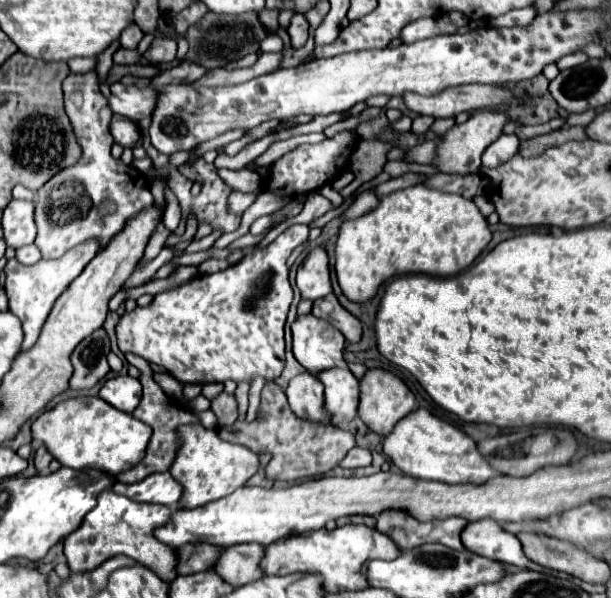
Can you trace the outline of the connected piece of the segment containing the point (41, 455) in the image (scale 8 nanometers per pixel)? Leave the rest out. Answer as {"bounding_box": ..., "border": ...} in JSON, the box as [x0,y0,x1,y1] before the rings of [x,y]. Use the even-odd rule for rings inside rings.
{"bounding_box":[35,446,53,474],"border":[[[39,446],[35,450],[35,468],[39,474],[47,474],[49,472],[49,462],[53,460],[53,456],[47,452],[45,446]]]}

